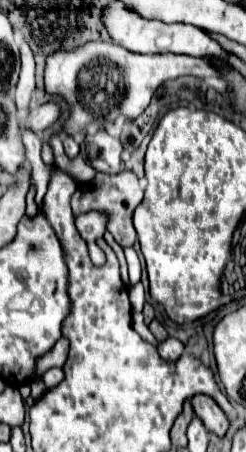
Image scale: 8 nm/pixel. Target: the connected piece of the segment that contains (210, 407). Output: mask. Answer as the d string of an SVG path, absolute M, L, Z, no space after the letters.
M196 394L192 398L192 408L196 412L196 416L202 420L202 424L214 432L216 436L224 436L228 426L230 426L230 420L228 416L222 412L222 408L216 404L214 398L206 396L206 394Z

